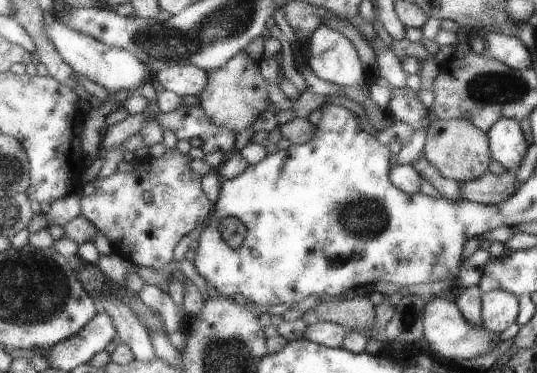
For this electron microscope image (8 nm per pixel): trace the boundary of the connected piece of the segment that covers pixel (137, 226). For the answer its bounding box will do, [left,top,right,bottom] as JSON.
[80,149,216,269]

